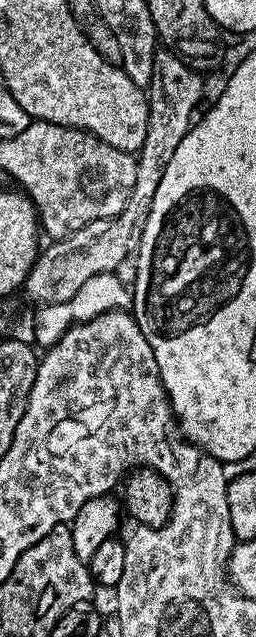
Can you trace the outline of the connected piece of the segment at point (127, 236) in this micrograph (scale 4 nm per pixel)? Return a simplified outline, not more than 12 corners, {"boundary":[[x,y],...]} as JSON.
{"boundary":[[154,53],[148,136],[116,217],[39,253],[32,301],[72,300],[137,251],[164,168],[195,121],[199,71]]}

